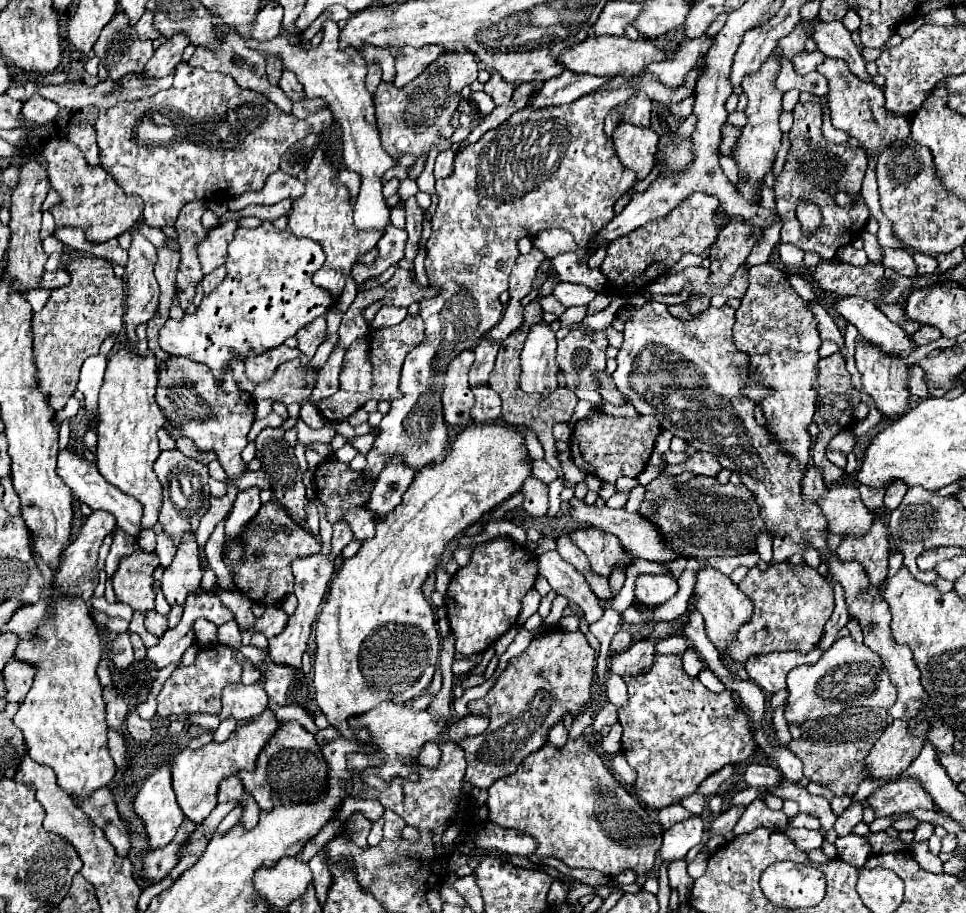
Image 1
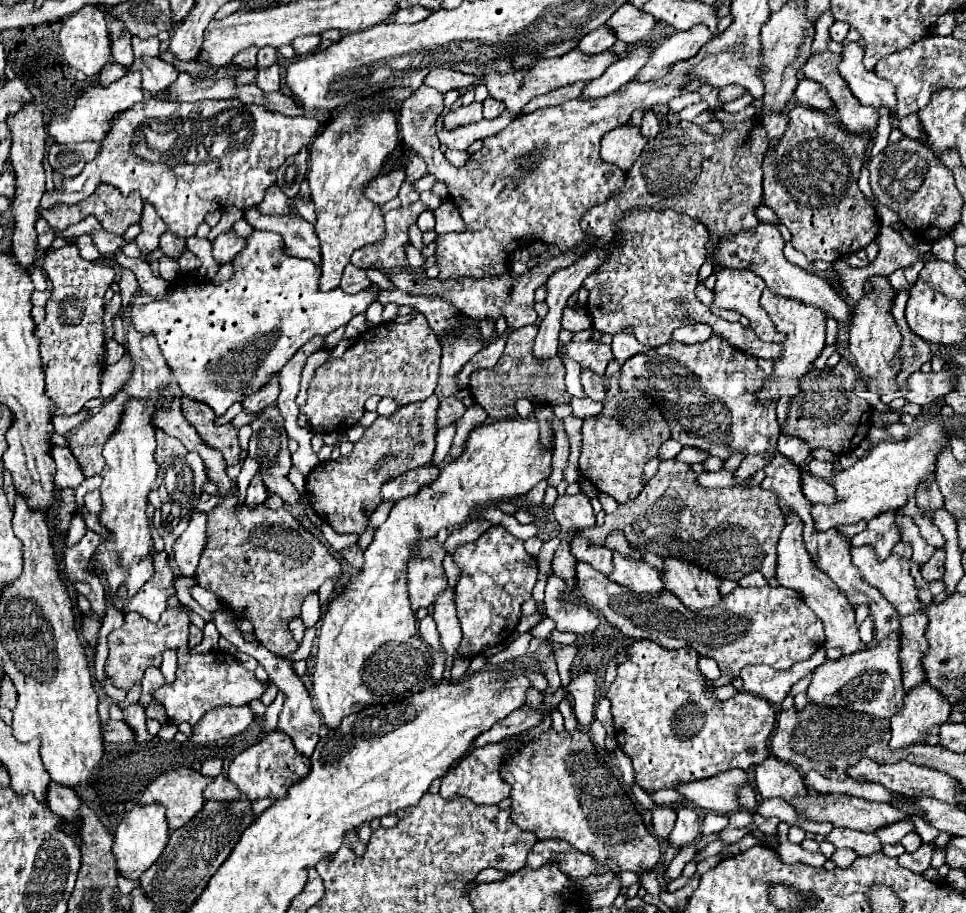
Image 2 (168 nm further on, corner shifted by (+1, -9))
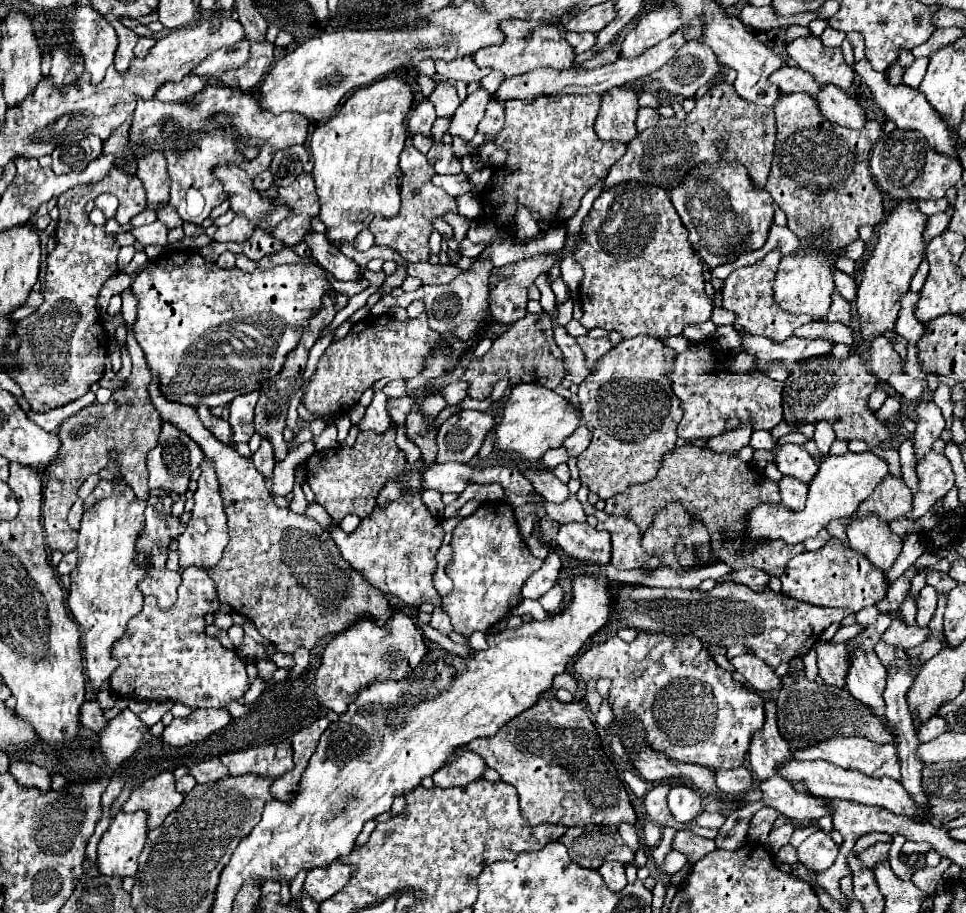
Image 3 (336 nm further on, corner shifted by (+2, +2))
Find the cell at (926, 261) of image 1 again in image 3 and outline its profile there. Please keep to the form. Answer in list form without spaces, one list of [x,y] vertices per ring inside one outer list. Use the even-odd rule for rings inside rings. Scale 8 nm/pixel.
[[[924,258],[923,261],[920,263],[913,279],[910,283],[910,290],[919,293],[924,285],[924,282],[927,278],[929,272],[929,264],[928,261]]]

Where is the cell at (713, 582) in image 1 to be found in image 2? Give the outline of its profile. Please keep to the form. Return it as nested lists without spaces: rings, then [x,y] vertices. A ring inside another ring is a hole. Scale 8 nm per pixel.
[[[664,558],[662,580],[666,590],[674,592],[692,612],[700,612],[722,602],[722,594],[718,590],[720,578],[678,558]]]

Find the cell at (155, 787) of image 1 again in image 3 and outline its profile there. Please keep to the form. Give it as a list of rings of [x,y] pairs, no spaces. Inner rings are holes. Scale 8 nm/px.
[[[119,811],[117,817],[113,819],[111,827],[103,833],[99,847],[97,847],[97,869],[101,875],[109,875],[109,877],[135,877],[137,873],[137,857],[145,845],[145,837],[147,837],[147,825],[145,825],[145,813],[137,811],[137,813],[123,813]]]

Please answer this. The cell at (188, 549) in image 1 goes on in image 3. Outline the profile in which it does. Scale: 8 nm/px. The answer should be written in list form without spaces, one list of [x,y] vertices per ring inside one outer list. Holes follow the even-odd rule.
[[[203,459],[199,463],[201,477],[199,477],[199,489],[195,491],[195,507],[193,507],[193,517],[187,523],[185,533],[179,537],[179,557],[181,557],[181,567],[199,567],[199,569],[211,569],[219,563],[225,545],[229,543],[229,529],[227,529],[227,517],[223,511],[221,495],[219,495],[219,483],[217,483],[217,473],[211,465],[209,459]]]

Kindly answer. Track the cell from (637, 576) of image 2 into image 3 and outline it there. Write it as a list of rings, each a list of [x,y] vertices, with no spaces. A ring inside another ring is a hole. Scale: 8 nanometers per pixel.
[[[609,515],[609,519],[599,521],[597,527],[611,533],[611,557],[615,569],[635,569],[649,559],[641,549],[641,533],[633,519],[625,515]]]

